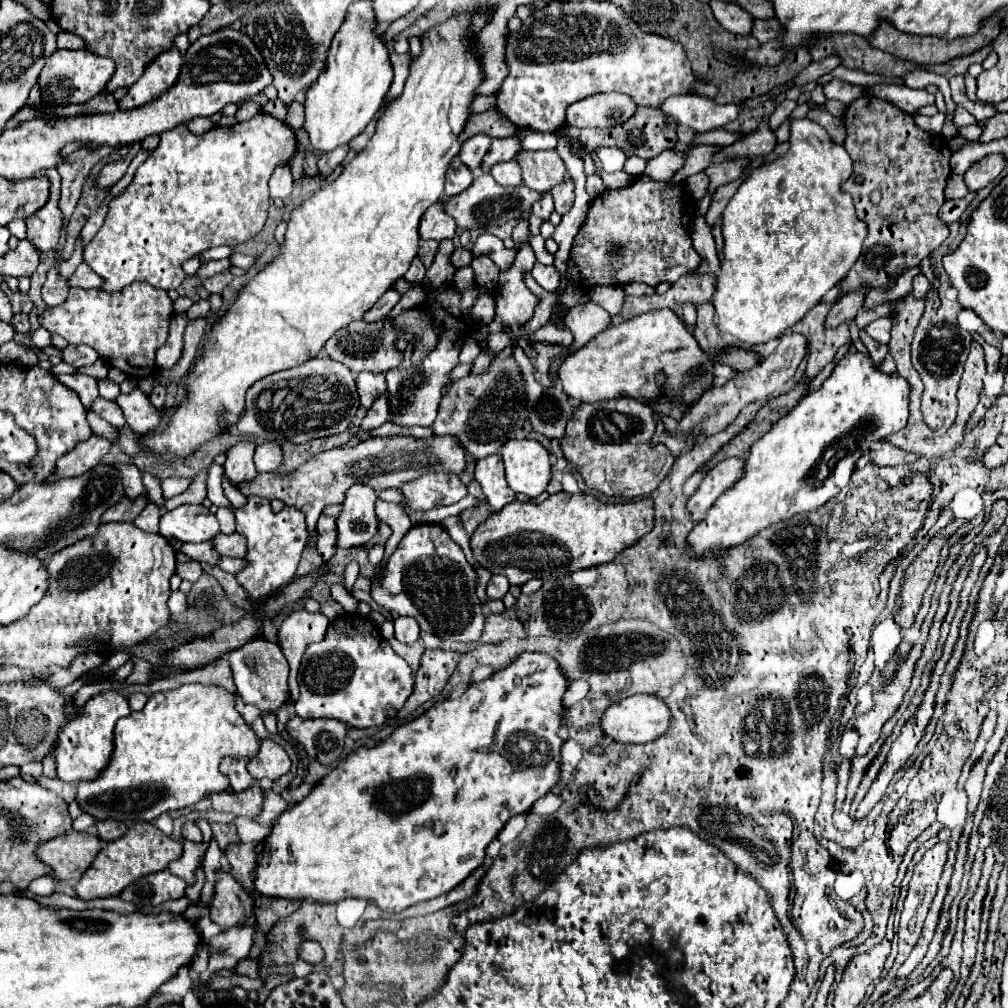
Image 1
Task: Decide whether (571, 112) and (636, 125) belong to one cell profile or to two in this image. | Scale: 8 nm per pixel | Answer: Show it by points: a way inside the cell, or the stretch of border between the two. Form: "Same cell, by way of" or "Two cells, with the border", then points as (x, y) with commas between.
Two cells, with the border (566, 125), (577, 128), (611, 129), (628, 121), (636, 112), (637, 106)

